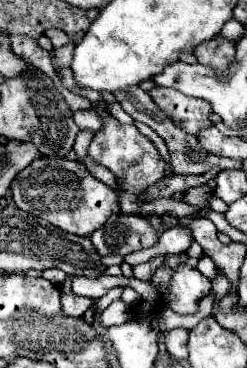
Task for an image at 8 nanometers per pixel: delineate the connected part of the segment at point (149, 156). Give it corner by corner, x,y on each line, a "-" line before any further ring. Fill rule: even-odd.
113,116
111,120
107,120
107,124
103,124
103,132
93,136
87,154
97,164
109,168
121,188
133,196
145,194
145,190
157,184
165,174
165,160
155,148
155,144
147,136
143,136
133,124
119,124

